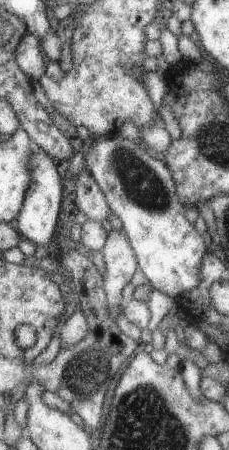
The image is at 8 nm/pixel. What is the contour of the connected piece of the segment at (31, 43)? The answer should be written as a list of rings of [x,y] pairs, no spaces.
[[[26,32],[16,46],[17,66],[31,81],[44,79],[43,74],[47,60],[39,50],[39,41],[35,35]]]

